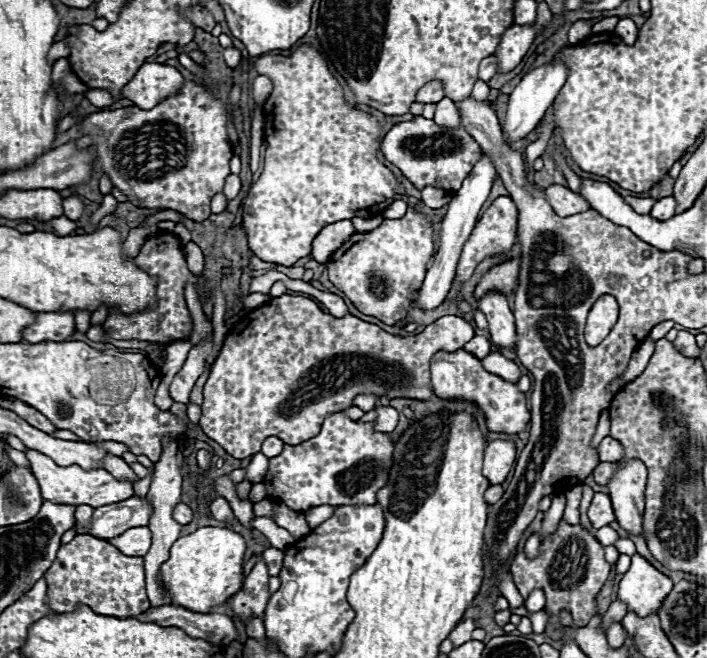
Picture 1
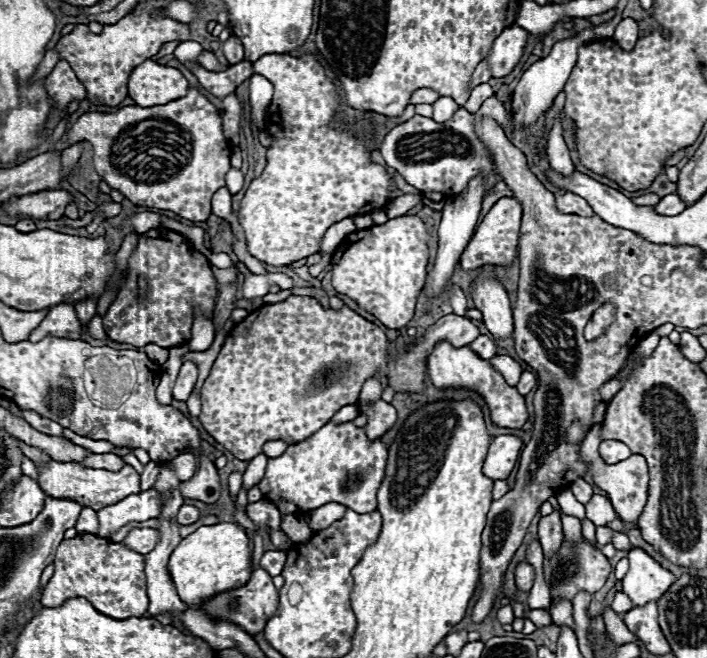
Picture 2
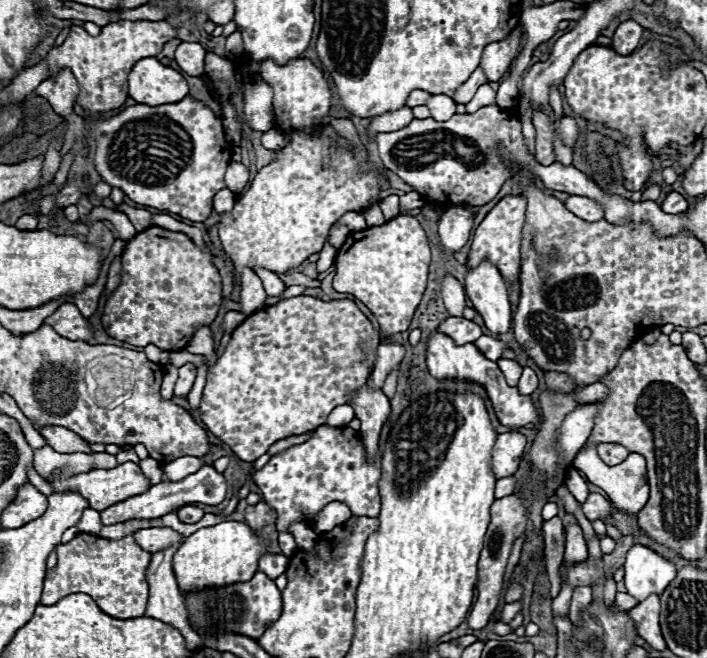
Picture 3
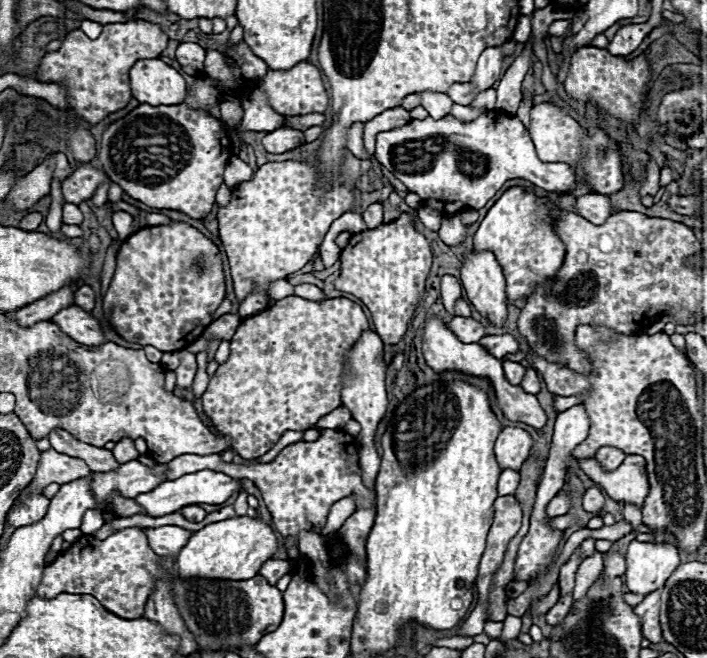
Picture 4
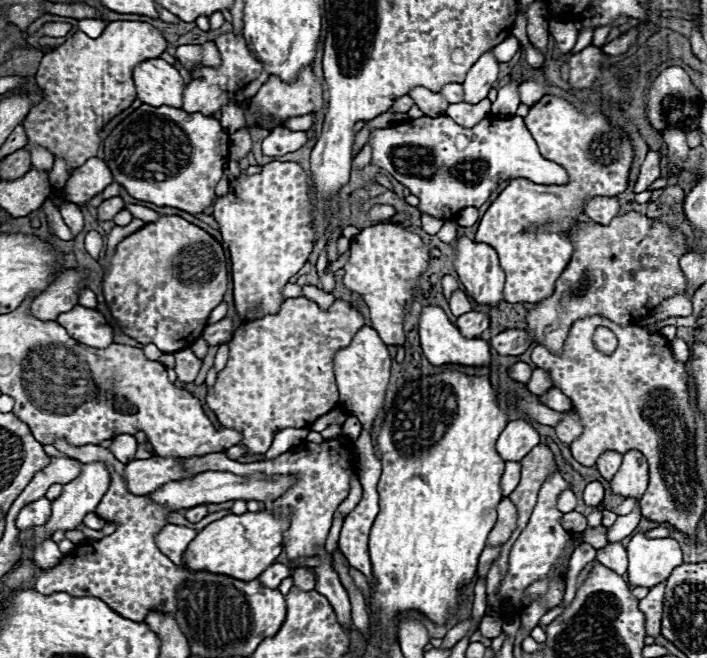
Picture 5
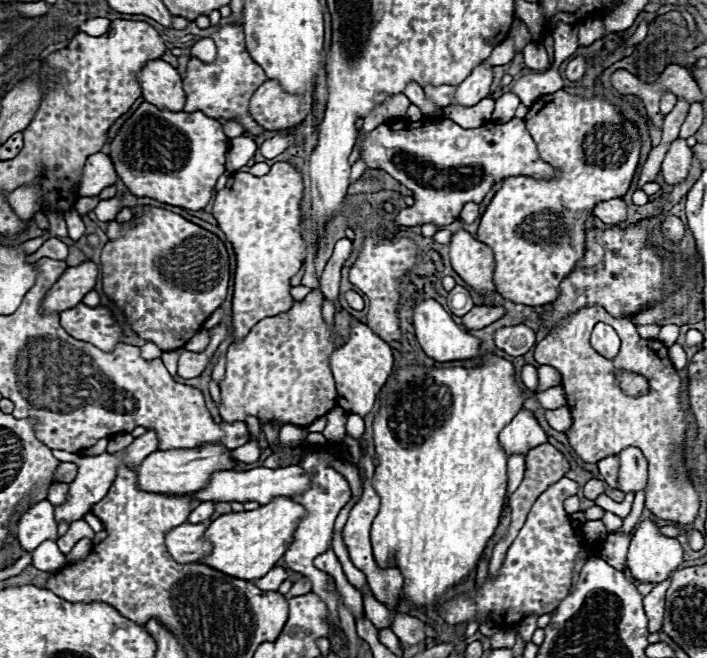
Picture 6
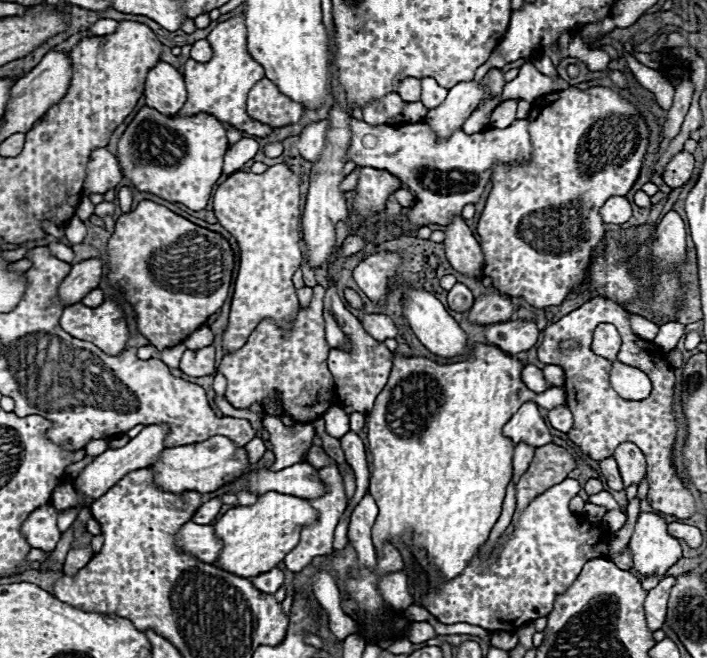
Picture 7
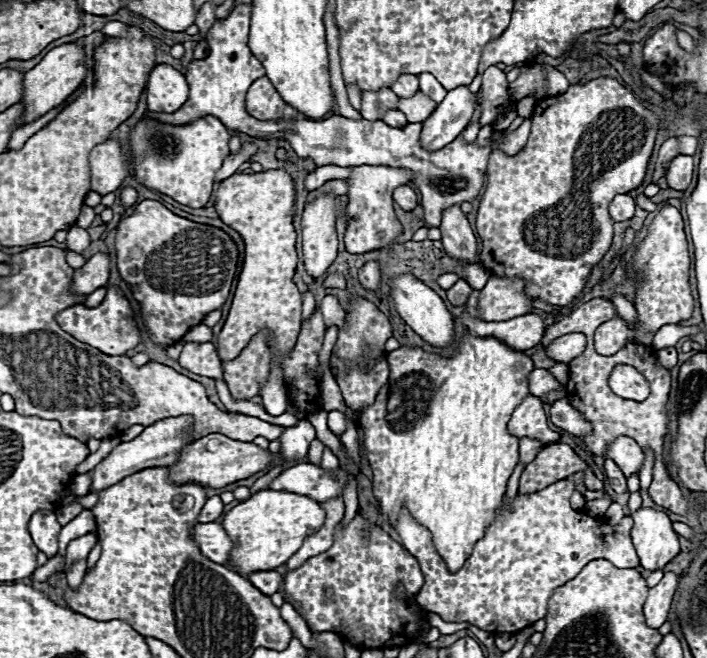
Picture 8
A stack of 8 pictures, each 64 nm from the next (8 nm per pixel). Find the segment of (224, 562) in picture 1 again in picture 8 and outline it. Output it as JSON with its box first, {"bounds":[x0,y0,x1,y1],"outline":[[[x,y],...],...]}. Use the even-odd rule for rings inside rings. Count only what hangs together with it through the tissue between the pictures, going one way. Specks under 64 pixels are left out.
{"bounds":[222,490,324,576],"outline":[[[260,490],[250,500],[226,512],[222,528],[234,542],[230,552],[230,568],[242,576],[262,570],[274,570],[300,548],[304,536],[316,532],[324,524],[324,510],[308,496],[282,490]]]}

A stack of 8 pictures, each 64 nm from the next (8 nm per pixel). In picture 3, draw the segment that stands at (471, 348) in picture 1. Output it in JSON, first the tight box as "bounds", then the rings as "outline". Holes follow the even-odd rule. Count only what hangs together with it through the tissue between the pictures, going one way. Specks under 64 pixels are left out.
{"bounds":[474,336,508,360],"outline":[[[480,336],[474,346],[488,358],[488,360],[498,360],[502,356],[502,352],[508,348],[504,342],[492,338],[492,336]]]}

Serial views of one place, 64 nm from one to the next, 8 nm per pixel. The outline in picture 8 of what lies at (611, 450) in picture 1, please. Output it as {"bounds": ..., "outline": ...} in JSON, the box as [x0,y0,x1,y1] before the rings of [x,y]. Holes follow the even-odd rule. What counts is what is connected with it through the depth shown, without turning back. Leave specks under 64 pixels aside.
{"bounds":[604,458,626,494],"outline":[[[610,458],[604,460],[604,472],[608,476],[608,482],[610,482],[612,490],[616,494],[624,494],[626,492],[626,478],[624,478],[624,474],[620,472],[620,468]]]}

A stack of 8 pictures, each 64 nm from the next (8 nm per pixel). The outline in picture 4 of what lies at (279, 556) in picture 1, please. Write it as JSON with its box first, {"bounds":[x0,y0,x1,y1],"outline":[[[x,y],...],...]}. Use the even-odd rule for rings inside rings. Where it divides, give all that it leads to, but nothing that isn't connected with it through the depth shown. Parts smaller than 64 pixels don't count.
{"bounds":[260,558,292,584],"outline":[[[270,558],[262,564],[260,568],[260,574],[270,582],[270,584],[276,584],[284,574],[288,574],[292,570],[292,564],[290,560],[278,560],[278,558]]]}

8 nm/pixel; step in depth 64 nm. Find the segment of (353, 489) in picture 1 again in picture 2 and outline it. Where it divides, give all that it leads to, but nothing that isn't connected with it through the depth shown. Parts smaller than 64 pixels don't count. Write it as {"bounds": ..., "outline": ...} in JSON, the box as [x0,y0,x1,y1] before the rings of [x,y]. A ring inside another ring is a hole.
{"bounds":[258,422,388,514],"outline":[[[326,422],[308,440],[288,446],[278,458],[270,458],[258,486],[264,498],[276,504],[282,514],[308,514],[328,502],[344,504],[356,512],[372,512],[376,508],[376,492],[384,480],[386,460],[388,448],[380,438],[368,440],[366,430],[352,422]]]}

